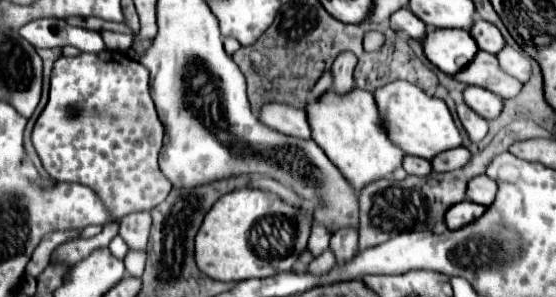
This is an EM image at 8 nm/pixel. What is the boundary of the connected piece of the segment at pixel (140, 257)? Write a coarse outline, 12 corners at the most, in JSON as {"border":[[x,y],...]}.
{"border":[[129,249],[125,255],[127,275],[141,277],[145,251]]}

